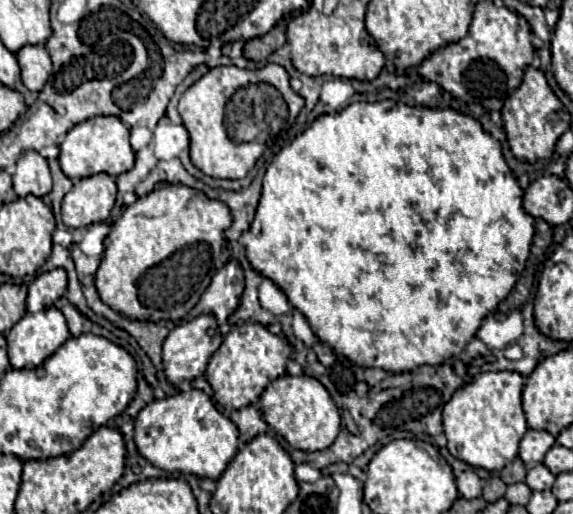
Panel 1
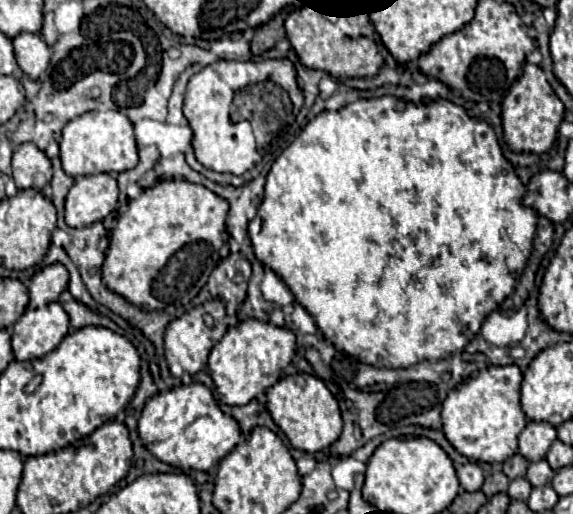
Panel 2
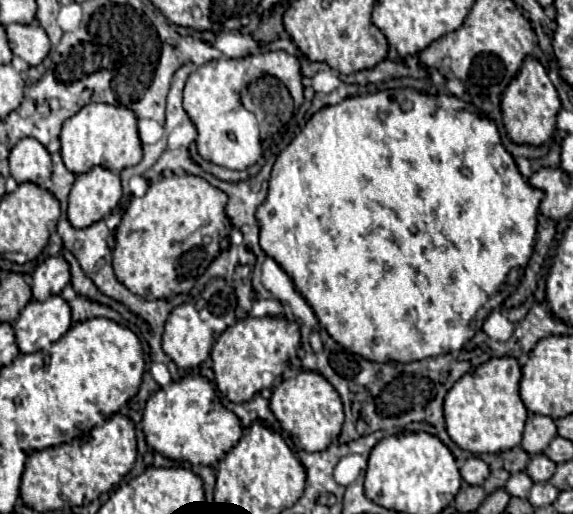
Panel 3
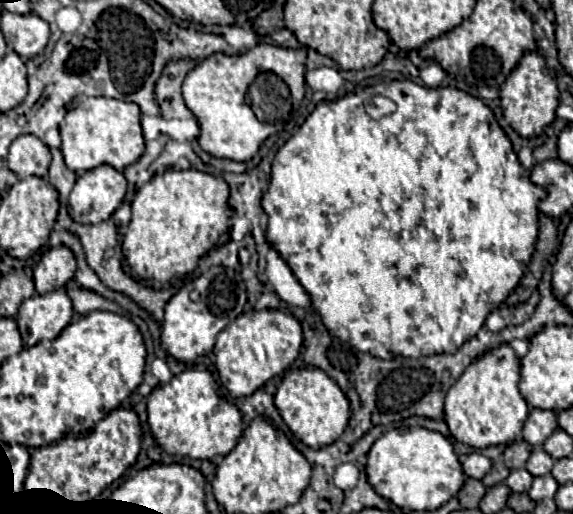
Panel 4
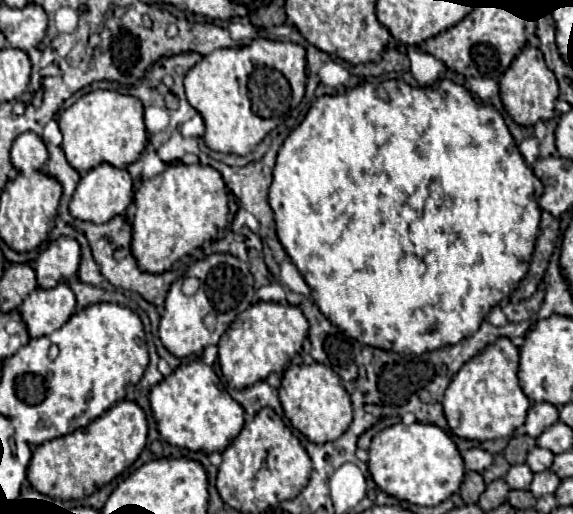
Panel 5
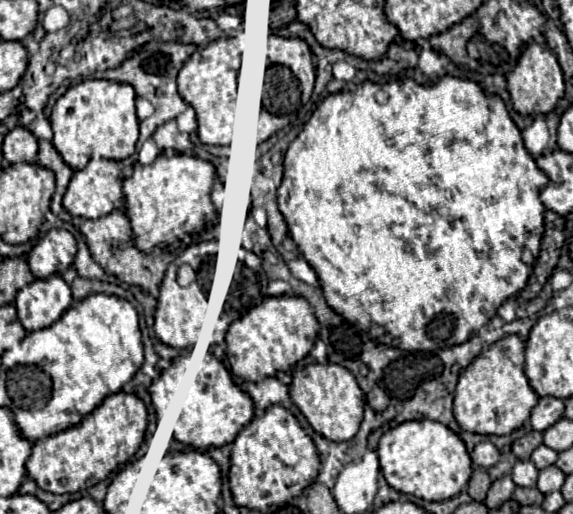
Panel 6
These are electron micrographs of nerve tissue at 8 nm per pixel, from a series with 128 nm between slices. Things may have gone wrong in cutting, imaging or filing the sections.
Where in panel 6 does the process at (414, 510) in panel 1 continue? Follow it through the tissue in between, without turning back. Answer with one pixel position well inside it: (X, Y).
(421, 459)

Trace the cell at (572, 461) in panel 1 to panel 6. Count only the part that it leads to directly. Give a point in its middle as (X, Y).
(563, 435)

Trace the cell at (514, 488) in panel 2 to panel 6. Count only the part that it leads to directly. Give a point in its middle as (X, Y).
(524, 473)

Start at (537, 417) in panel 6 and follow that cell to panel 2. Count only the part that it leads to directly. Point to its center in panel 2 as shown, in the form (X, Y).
(534, 443)

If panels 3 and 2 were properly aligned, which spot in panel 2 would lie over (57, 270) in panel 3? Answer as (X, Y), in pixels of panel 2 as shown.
(57, 270)

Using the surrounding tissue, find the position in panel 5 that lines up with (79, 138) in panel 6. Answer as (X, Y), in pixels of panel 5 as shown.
(89, 140)

